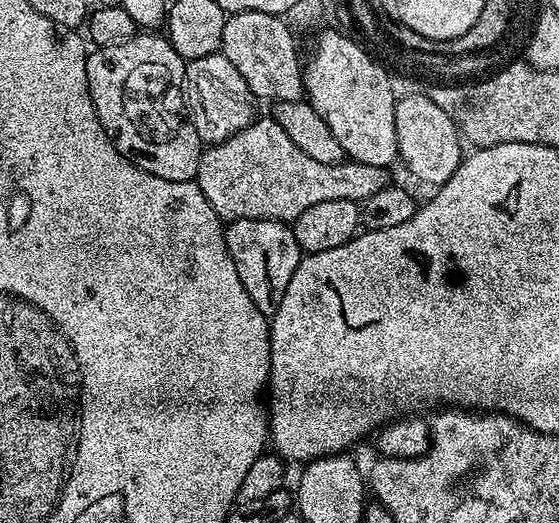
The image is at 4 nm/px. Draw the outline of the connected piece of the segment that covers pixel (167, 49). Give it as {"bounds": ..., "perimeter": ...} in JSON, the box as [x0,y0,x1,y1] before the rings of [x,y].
{"bounds":[85,31,203,181],"perimeter":[[[145,31],[132,37],[130,41],[94,48],[85,58],[89,94],[99,115],[99,123],[103,123],[113,146],[125,158],[136,163],[143,171],[159,175],[159,179],[192,181],[197,176],[203,142],[199,139],[195,127],[189,122],[185,95],[181,91],[187,62],[177,54],[175,47],[171,47],[171,43],[164,36],[153,36],[157,35]]]}

